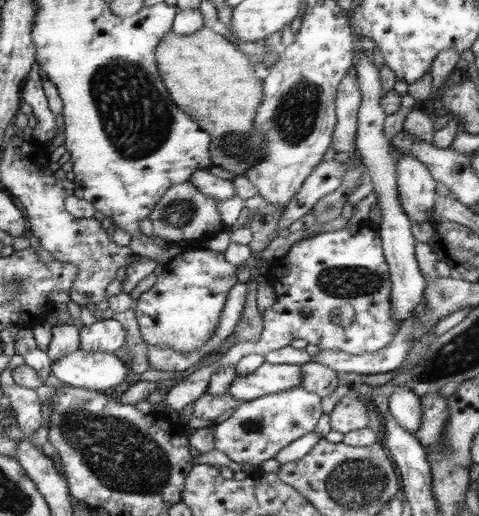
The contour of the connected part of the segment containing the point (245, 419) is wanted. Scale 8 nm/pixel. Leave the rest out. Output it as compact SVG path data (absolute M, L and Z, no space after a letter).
M303 386L244 401L225 422L216 425L212 447L239 464L261 465L297 439L315 430L321 418L321 397Z

